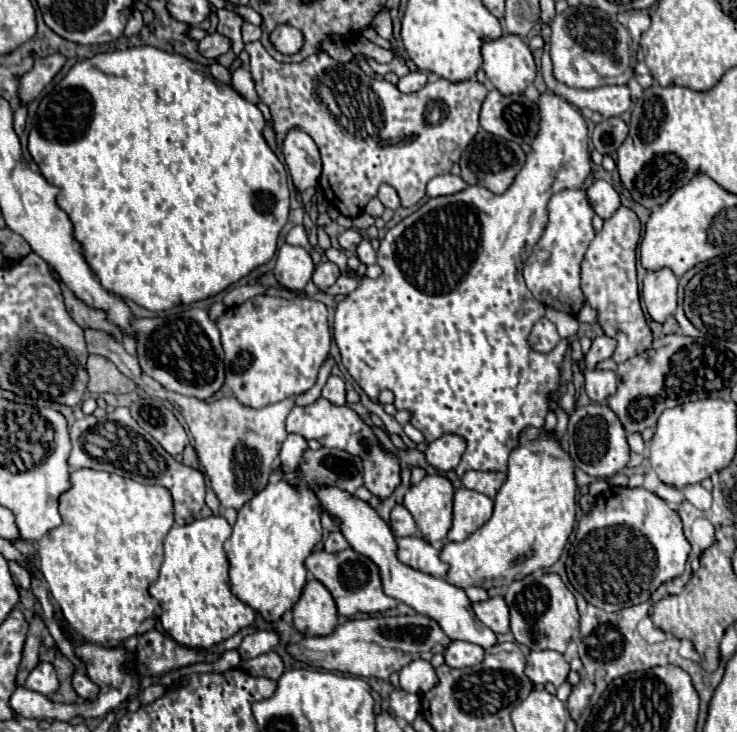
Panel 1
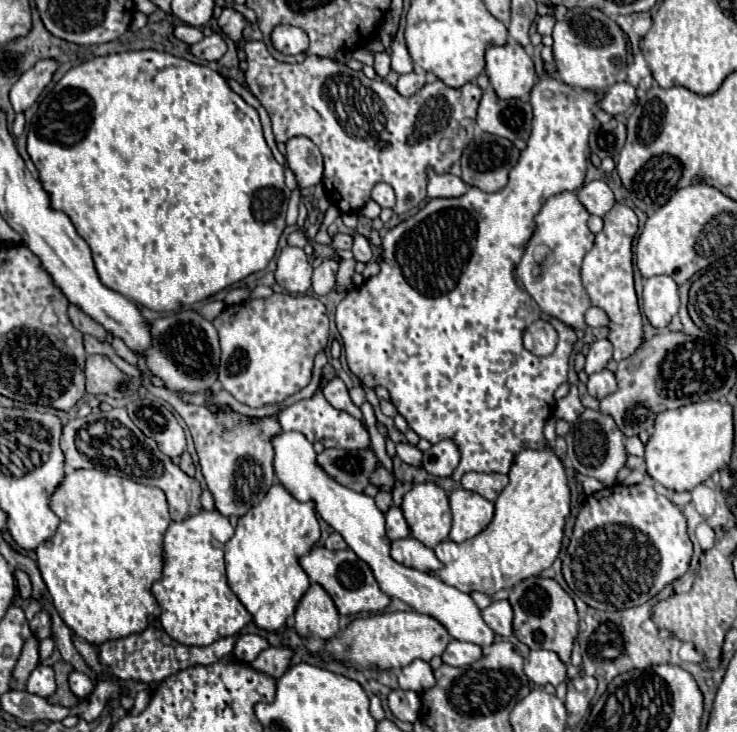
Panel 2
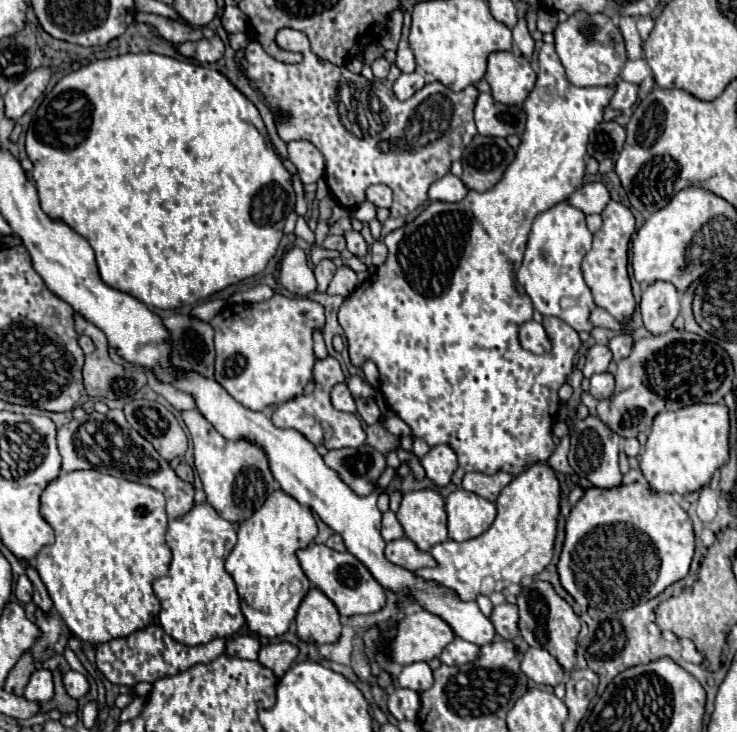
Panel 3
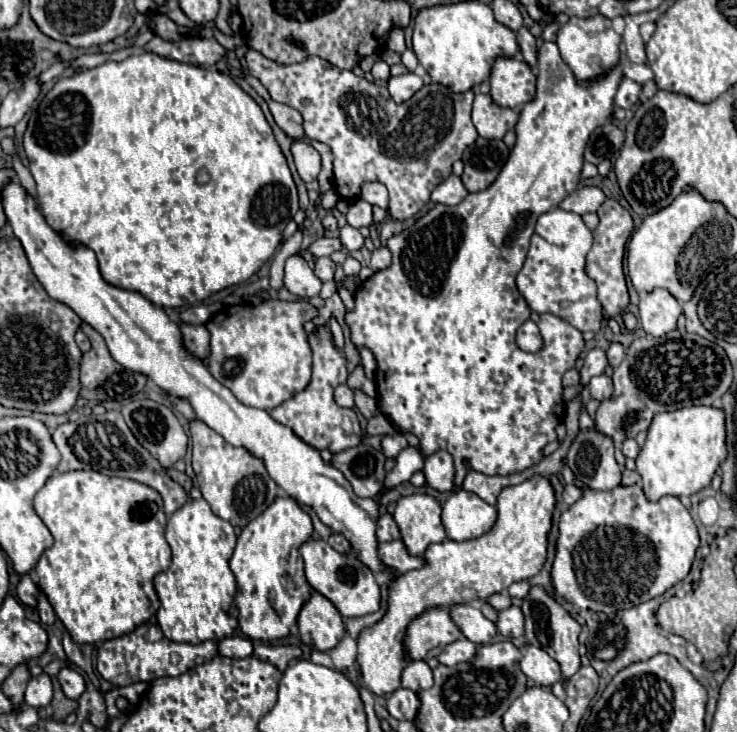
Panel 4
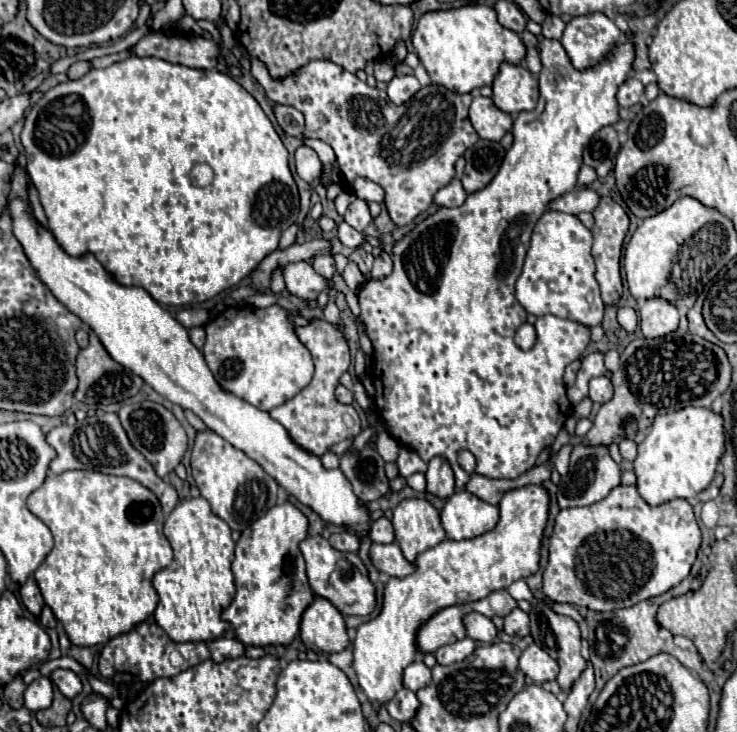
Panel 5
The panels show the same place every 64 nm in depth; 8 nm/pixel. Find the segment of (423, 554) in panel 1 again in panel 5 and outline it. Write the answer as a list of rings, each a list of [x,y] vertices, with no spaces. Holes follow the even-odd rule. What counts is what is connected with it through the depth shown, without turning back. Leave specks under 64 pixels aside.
[[[396,542],[372,544],[370,546],[370,562],[380,572],[386,572],[386,574],[396,576],[396,578],[404,578],[416,570],[416,566],[402,556],[400,546]]]

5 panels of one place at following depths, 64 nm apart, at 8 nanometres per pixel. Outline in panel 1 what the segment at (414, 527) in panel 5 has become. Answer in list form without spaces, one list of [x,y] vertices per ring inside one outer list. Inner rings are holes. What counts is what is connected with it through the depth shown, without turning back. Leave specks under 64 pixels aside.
[[[442,474],[424,476],[404,496],[404,506],[414,516],[422,536],[428,542],[444,540],[452,526],[454,486]]]

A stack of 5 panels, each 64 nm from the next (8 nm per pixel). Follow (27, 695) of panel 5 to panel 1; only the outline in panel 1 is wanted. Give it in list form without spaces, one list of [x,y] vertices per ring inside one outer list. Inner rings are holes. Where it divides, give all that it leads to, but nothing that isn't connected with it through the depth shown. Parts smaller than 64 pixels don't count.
[[[40,662],[32,672],[30,676],[26,678],[24,682],[24,688],[32,690],[32,692],[38,692],[38,694],[52,694],[58,690],[58,678],[56,678],[56,670],[52,664],[48,662]]]

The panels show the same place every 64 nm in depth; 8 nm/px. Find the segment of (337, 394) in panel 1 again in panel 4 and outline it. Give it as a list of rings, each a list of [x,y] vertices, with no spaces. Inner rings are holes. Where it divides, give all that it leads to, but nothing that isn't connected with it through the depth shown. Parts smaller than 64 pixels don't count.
[[[340,384],[334,390],[334,402],[342,408],[354,408],[354,392],[346,384]]]

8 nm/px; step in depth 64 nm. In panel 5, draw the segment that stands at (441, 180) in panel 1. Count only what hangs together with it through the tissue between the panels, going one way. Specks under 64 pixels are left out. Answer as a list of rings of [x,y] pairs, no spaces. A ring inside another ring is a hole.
[[[454,178],[450,184],[446,184],[444,188],[440,188],[440,190],[436,192],[434,202],[436,202],[438,206],[448,206],[448,208],[452,208],[452,206],[460,206],[460,204],[466,200],[466,196],[468,196],[468,194],[464,192],[460,180]]]

